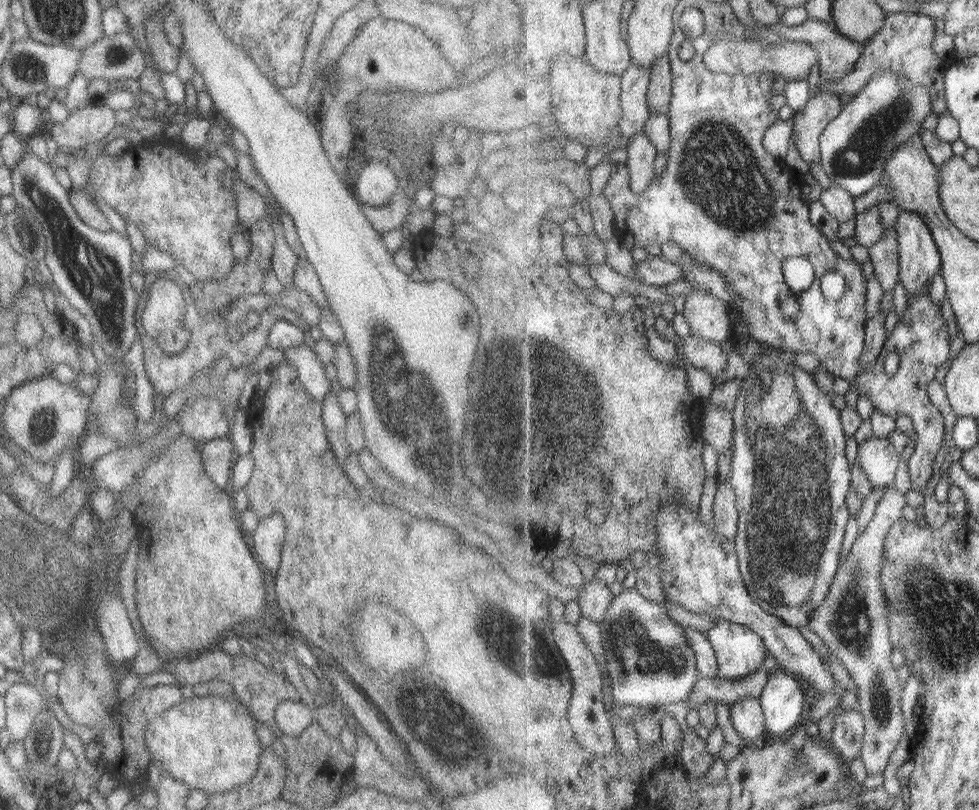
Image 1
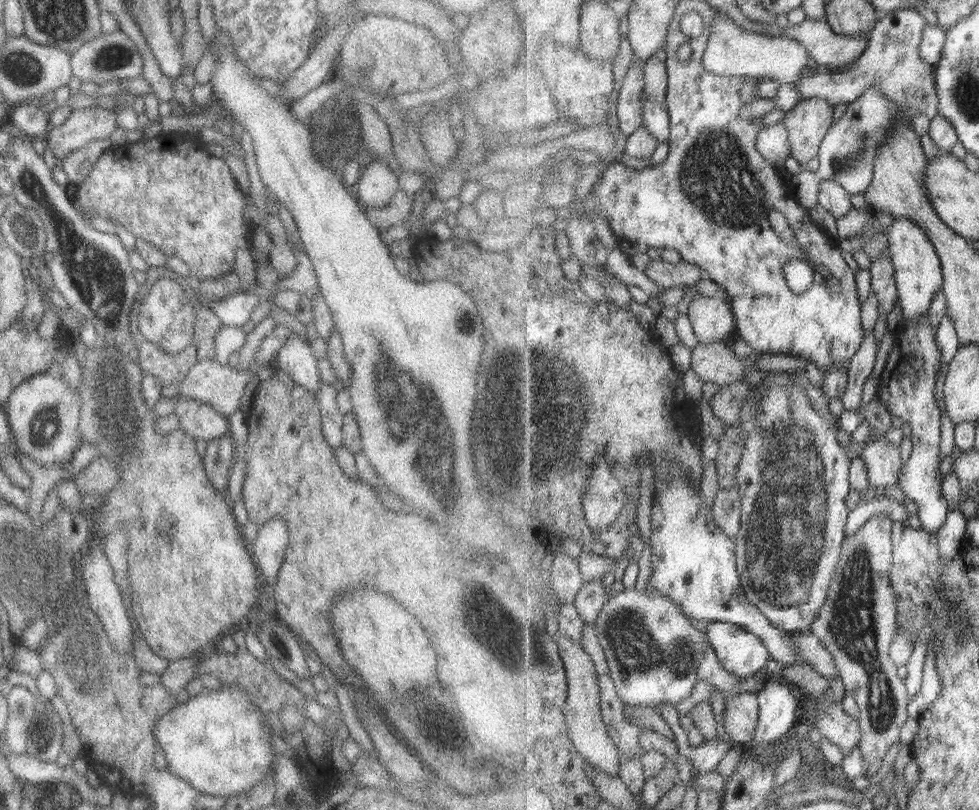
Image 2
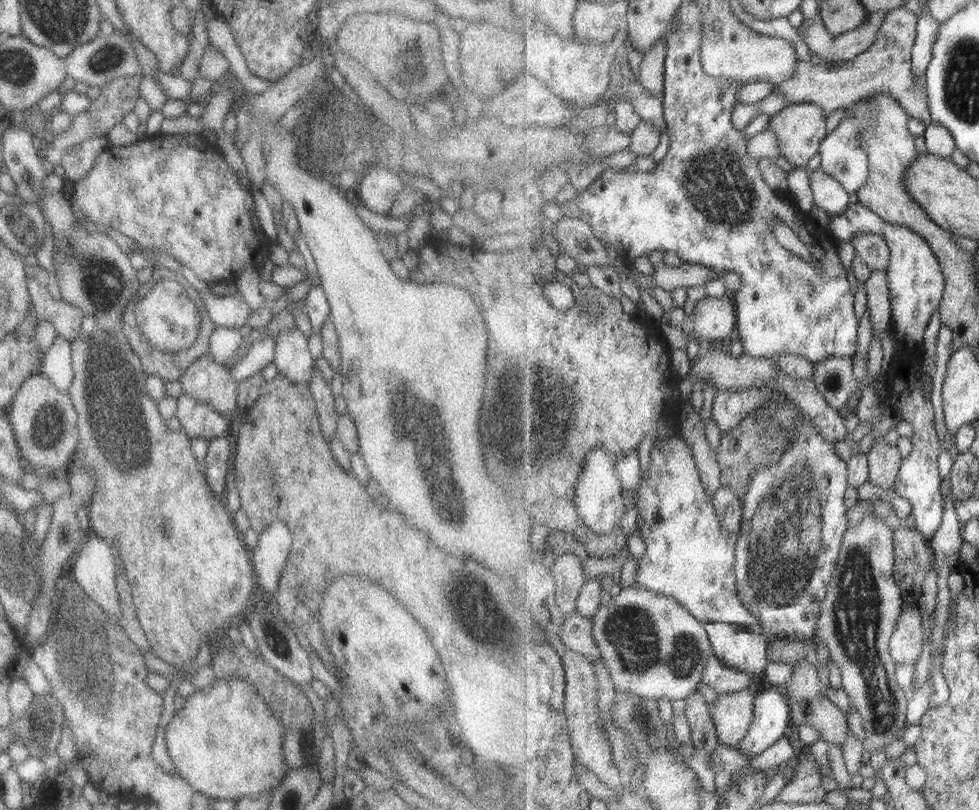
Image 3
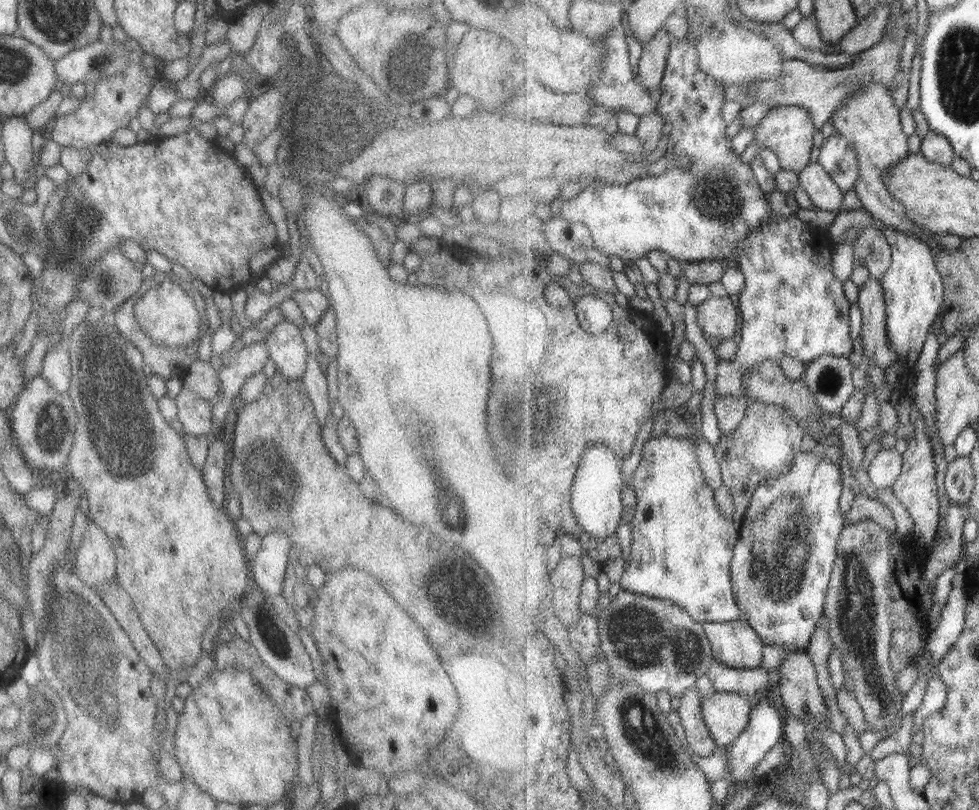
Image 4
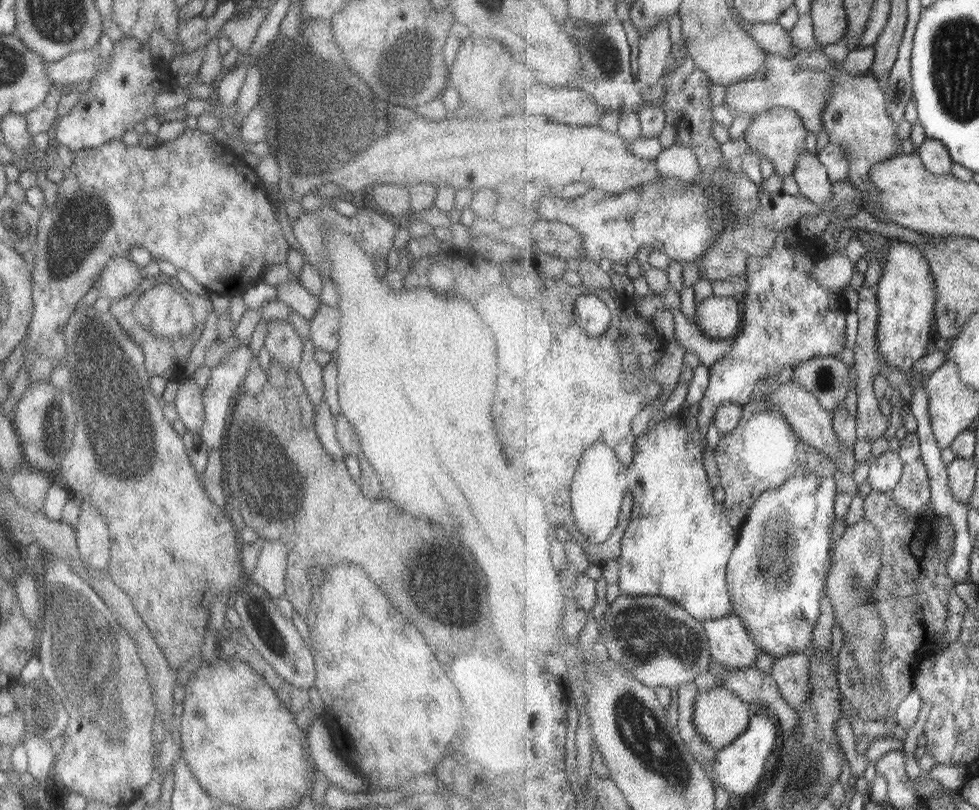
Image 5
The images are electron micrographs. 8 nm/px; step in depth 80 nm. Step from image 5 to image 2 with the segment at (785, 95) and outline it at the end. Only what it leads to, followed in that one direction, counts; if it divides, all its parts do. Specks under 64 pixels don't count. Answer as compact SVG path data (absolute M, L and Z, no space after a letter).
M899 9L895 13L886 13L878 20L878 24L870 32L870 39L867 50L848 66L847 72L831 72L826 66L817 65L816 70L811 67L803 69L803 78L797 84L797 91L803 101L810 99L825 99L831 102L831 107L845 102L846 105L861 99L861 96L869 89L873 89L876 83L881 84L883 95L893 102L899 102L901 107L911 107L917 109L921 115L925 115L929 121L938 115L939 91L937 91L937 81L935 81L935 62L923 60L920 53L921 39L924 35L924 28L929 25L927 20L916 12L915 9Z

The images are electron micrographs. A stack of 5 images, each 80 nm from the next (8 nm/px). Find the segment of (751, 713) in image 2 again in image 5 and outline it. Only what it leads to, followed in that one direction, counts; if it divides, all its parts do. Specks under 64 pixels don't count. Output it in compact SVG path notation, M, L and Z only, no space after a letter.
M716 684L713 689L709 689L697 696L694 723L703 738L709 744L712 744L715 750L720 751L746 732L751 722L751 710L753 708L753 706L739 698L731 689Z

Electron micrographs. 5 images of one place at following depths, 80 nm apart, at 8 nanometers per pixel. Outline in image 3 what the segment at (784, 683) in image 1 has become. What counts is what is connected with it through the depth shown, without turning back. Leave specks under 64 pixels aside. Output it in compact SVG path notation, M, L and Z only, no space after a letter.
M765 685L756 690L756 693L755 720L751 723L747 736L737 745L737 750L745 760L763 754L768 748L779 742L785 736L785 730L793 724L791 703L789 703L789 697L787 697L787 692L783 687Z

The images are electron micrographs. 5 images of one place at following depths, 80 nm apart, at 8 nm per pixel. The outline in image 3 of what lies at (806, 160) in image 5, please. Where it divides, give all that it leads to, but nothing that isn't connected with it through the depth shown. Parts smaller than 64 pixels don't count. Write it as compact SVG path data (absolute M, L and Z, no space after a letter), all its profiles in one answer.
M822 167L809 170L811 190L814 204L822 208L827 214L839 216L849 208L849 194L845 187L834 176L827 174Z

